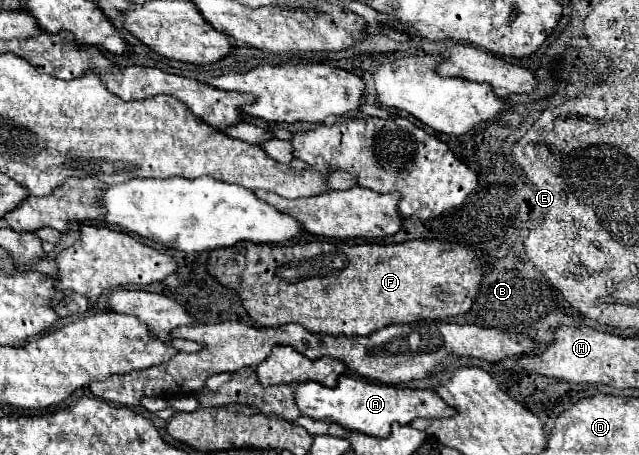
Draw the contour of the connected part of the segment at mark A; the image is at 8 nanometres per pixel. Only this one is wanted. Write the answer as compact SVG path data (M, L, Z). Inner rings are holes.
M339 376L339 384L335 388L325 388L319 382L299 382L295 386L295 402L301 414L313 420L329 420L345 430L357 430L369 436L387 438L391 432L391 424L409 424L415 418L445 418L453 416L453 408L447 406L437 394L429 390L411 390L399 386L387 386L377 382L367 382L365 378Z

